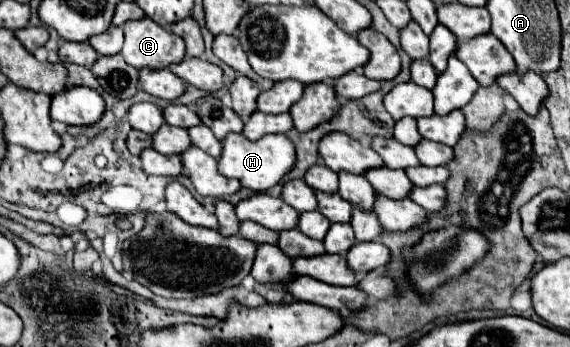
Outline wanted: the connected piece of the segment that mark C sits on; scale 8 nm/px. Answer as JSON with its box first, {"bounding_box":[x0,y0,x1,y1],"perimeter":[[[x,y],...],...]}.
{"bounding_box":[122,17,184,69],"perimeter":[[[144,17],[138,21],[126,21],[124,29],[124,47],[122,57],[132,67],[150,67],[164,69],[172,63],[184,59],[184,41],[166,27]]]}

